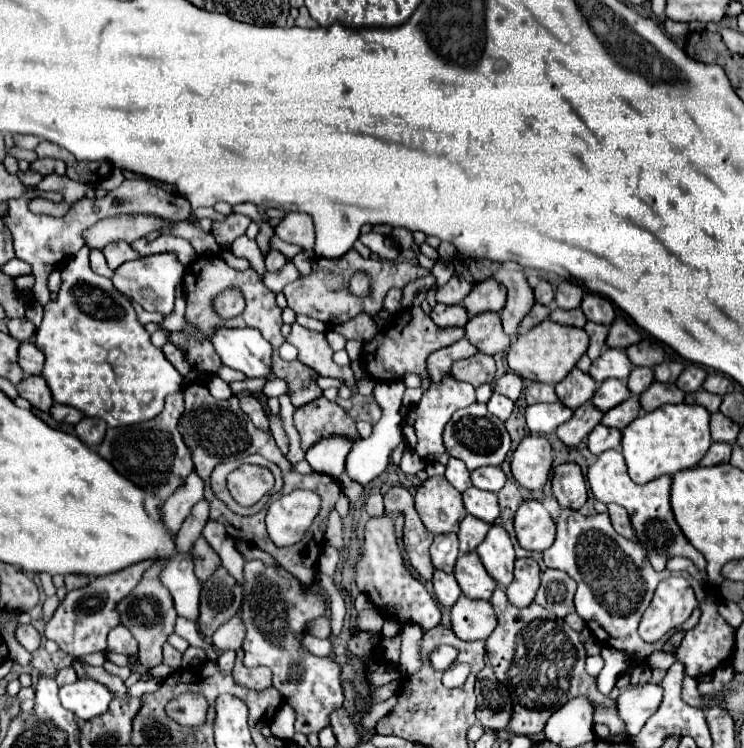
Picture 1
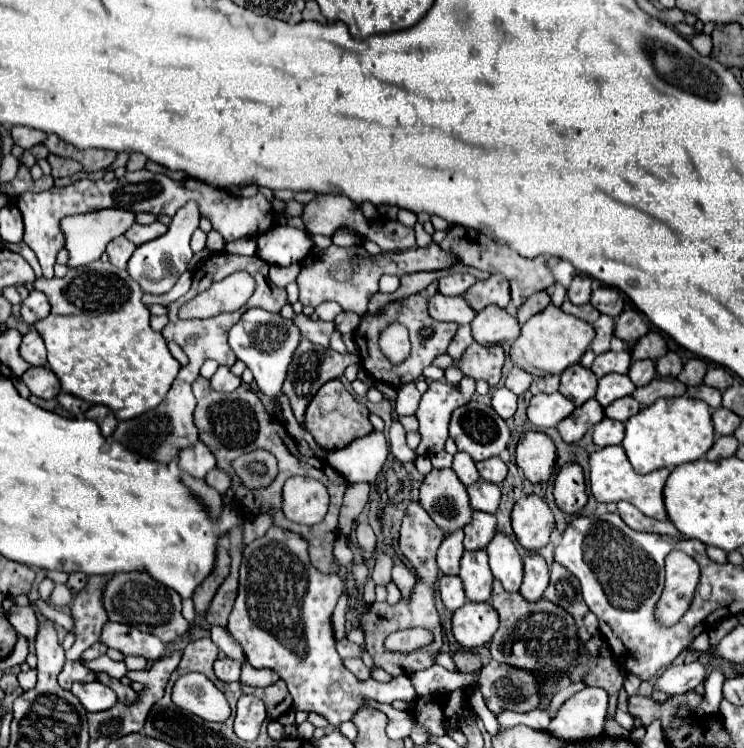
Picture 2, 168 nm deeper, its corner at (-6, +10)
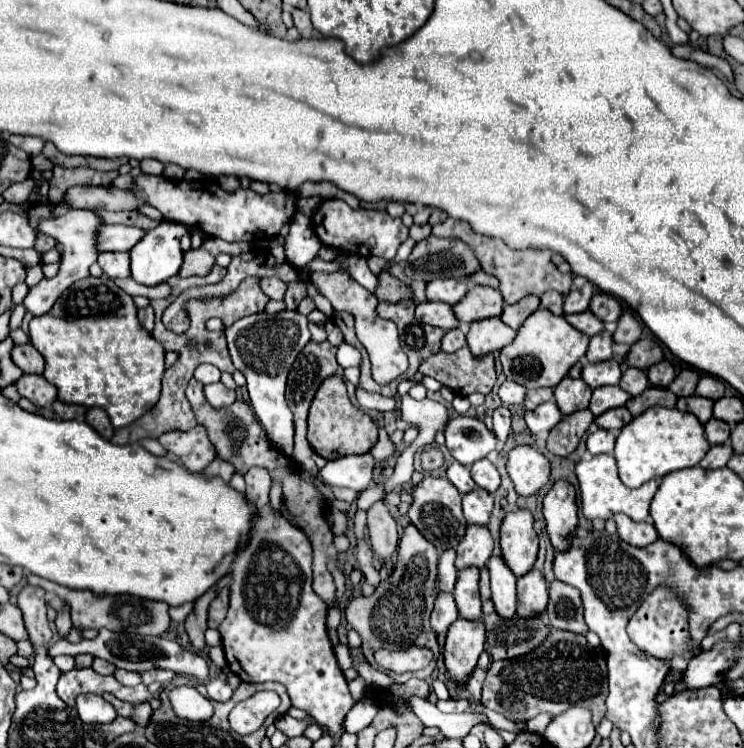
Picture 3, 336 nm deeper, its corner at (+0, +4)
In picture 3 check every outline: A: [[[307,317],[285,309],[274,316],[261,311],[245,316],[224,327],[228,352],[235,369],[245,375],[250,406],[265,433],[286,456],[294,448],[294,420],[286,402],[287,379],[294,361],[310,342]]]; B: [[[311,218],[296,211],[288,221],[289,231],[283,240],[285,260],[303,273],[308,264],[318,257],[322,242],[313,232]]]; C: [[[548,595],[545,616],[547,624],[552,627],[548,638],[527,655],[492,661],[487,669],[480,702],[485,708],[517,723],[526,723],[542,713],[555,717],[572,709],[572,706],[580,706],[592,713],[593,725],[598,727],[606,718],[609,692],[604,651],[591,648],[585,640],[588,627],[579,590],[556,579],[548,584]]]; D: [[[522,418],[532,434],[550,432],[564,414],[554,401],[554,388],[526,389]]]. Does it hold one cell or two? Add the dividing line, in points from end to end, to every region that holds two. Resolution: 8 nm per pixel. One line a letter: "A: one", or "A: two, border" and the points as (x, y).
A: one
B: one
C: two, border (552, 629), (564, 629), (584, 635)
D: two, border (553, 401), (545, 401), (533, 409), (523, 410)

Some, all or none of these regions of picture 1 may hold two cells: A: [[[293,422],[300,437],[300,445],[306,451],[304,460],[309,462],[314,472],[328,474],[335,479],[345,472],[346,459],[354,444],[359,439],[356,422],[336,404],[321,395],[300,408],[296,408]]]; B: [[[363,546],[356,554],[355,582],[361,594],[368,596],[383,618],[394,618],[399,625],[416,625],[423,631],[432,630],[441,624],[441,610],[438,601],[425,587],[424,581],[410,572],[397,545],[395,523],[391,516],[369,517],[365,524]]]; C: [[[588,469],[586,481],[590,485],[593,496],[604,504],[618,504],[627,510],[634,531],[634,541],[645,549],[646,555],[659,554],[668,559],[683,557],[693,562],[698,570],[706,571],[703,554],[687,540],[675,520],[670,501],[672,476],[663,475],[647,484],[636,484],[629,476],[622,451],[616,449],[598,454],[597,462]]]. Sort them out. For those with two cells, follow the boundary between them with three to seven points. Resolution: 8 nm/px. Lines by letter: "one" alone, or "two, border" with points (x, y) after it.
A: two, border (353, 441), (345, 435), (331, 434), (319, 439), (306, 451)
B: one
C: one

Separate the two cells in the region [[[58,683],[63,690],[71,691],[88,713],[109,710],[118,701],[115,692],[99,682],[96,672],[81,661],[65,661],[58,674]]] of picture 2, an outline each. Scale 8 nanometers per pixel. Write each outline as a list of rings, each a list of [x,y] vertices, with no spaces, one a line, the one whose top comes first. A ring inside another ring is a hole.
[[[65,661],[65,665],[58,674],[58,683],[63,690],[71,691],[73,683],[89,683],[97,680],[96,672],[89,670],[81,661]]]
[[[98,680],[89,683],[73,683],[71,692],[81,701],[88,713],[109,710],[117,703],[117,695]]]

